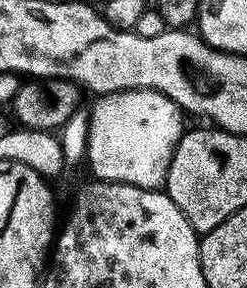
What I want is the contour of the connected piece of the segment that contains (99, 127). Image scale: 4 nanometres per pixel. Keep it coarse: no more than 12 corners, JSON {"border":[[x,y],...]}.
{"border":[[156,90],[89,110],[99,182],[159,190],[186,129]]}

